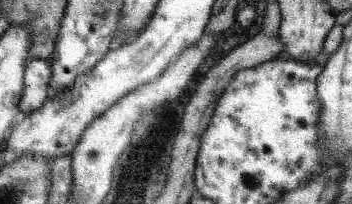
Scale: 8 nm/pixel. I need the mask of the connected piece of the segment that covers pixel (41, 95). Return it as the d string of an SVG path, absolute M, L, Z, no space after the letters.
M36 58L30 60L24 67L23 89L18 101L20 112L28 115L37 111L40 104L50 95L50 88L45 85L46 67L44 62Z

